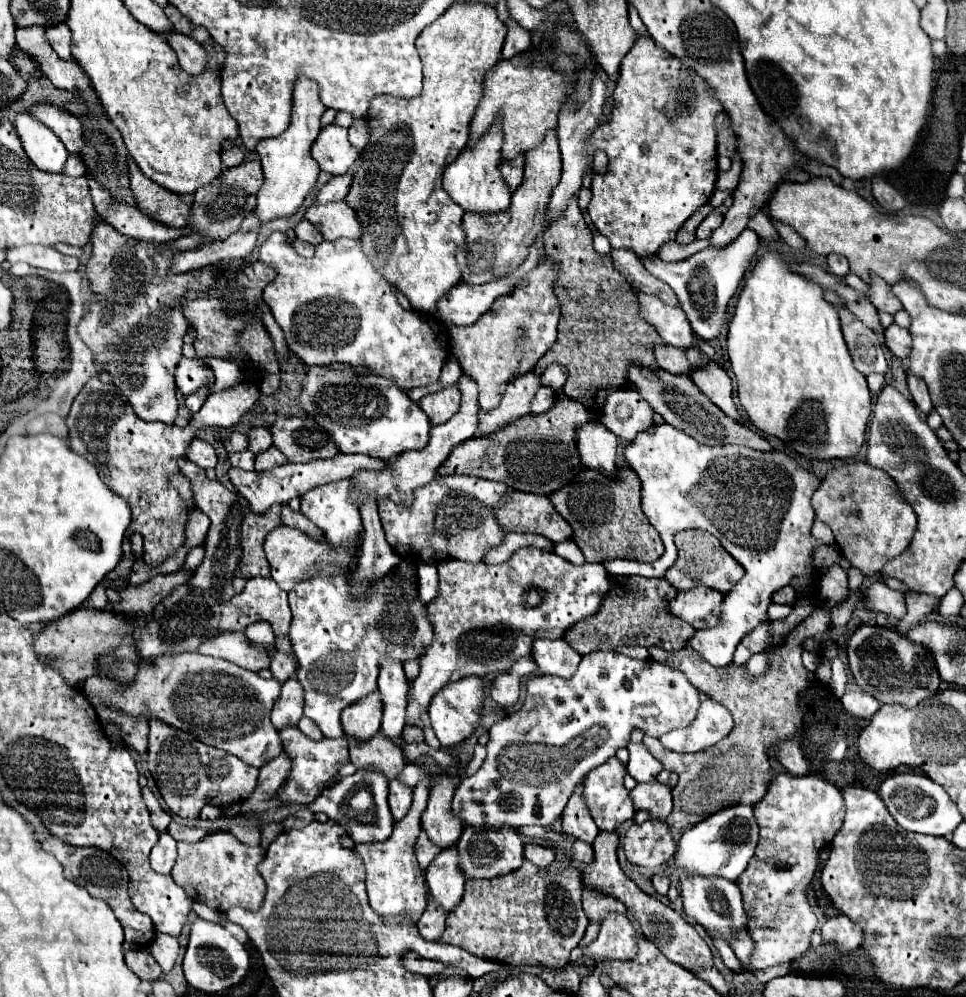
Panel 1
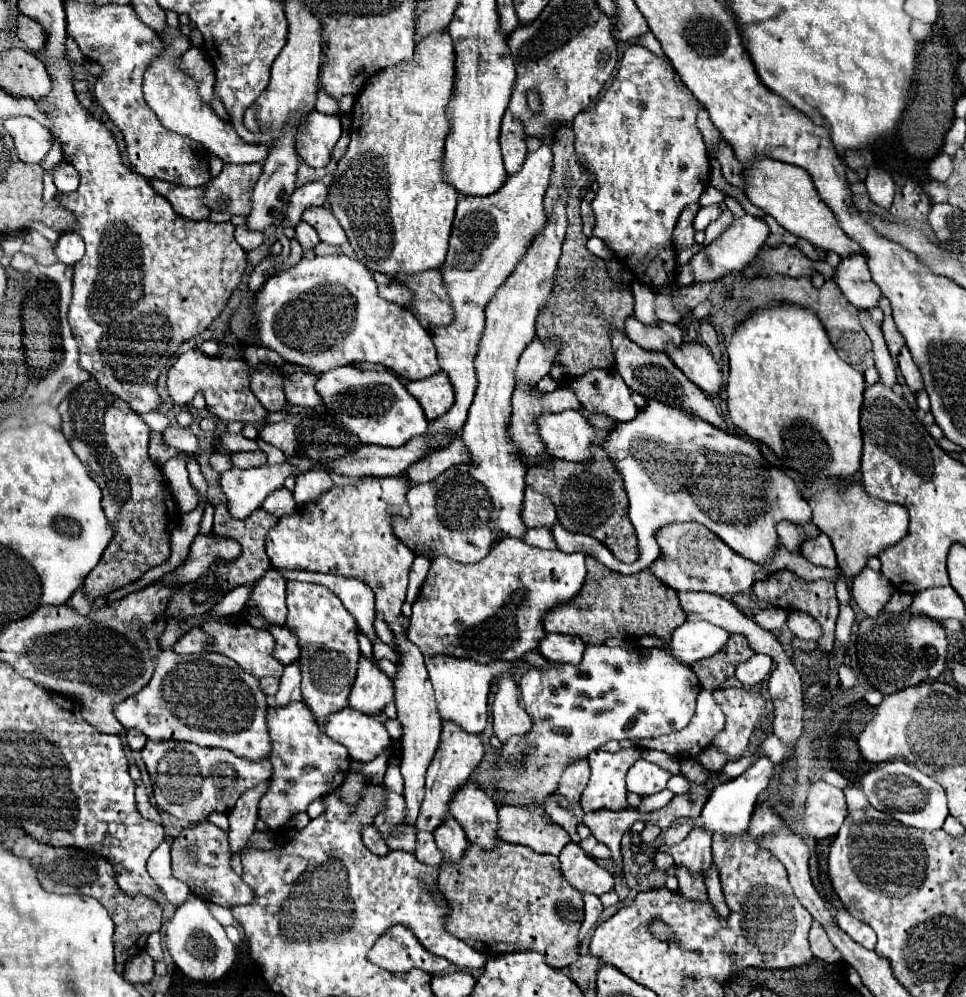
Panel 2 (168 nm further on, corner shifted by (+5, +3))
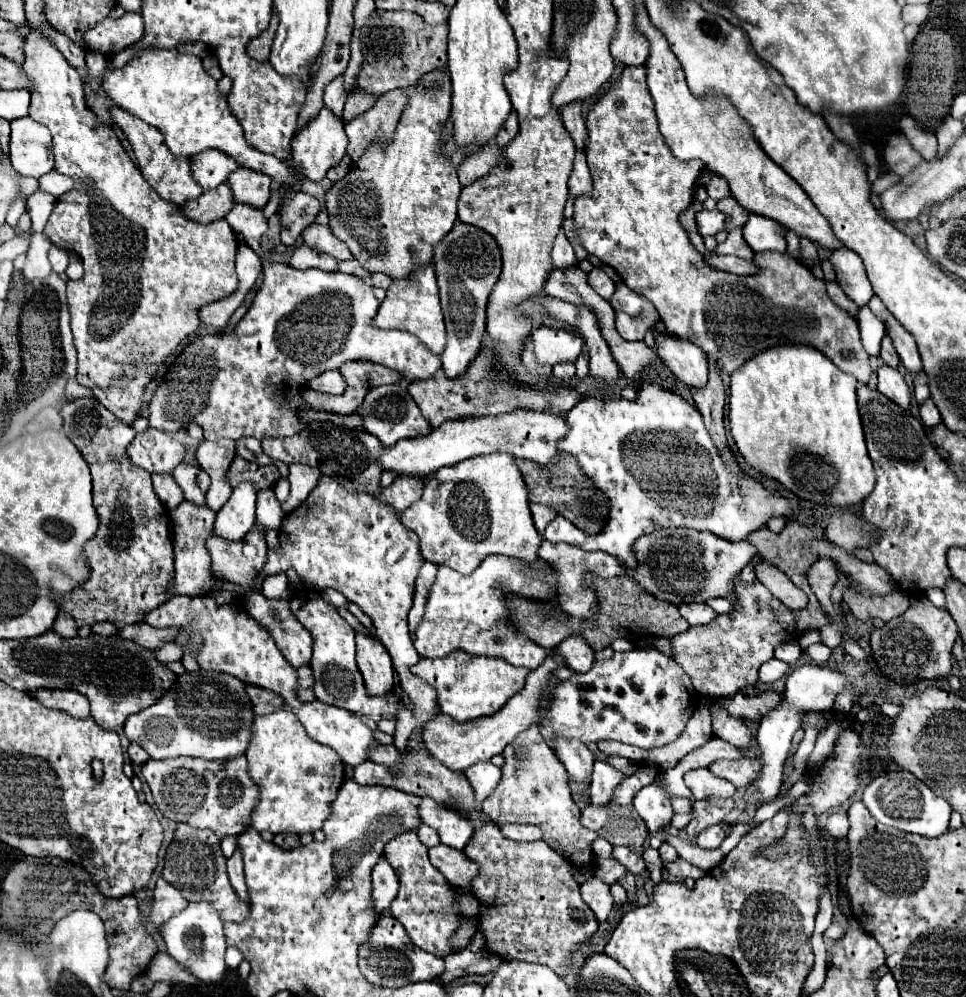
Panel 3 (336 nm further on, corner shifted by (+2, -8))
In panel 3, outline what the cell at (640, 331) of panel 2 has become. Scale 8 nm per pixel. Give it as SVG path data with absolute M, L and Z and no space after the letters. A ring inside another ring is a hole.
M622 280L616 282L616 292L610 298L610 304L616 312L616 330L624 340L644 340L644 334L659 322L654 306L640 294L626 288Z

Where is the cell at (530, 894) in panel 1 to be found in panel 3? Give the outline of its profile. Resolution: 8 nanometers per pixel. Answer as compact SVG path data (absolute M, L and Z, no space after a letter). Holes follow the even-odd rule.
M488 824L480 834L474 834L464 854L478 864L470 892L480 902L478 922L486 948L502 960L520 958L546 964L560 976L572 970L574 948L598 930L598 922L580 898L580 886L568 870L570 862L546 842L508 842L496 824Z

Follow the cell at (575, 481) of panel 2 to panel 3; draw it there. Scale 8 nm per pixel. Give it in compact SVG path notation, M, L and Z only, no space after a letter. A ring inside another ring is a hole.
M562 454L556 466L540 466L536 462L518 460L518 458L516 458L516 464L528 486L530 502L552 506L560 516L564 516L566 520L570 520L574 526L578 526L582 532L590 536L596 536L604 530L610 514L610 508L608 508L610 500L600 488L596 488L596 484L590 478L584 476L578 460L572 454Z

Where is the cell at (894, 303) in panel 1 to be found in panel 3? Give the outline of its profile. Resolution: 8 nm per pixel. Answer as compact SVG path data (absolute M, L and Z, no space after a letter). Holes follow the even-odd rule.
M840 248L840 250L834 250L828 260L832 262L836 270L836 282L840 284L844 294L858 308L866 306L870 298L874 296L874 292L872 292L872 286L870 286L870 280L866 276L860 256L848 248Z

